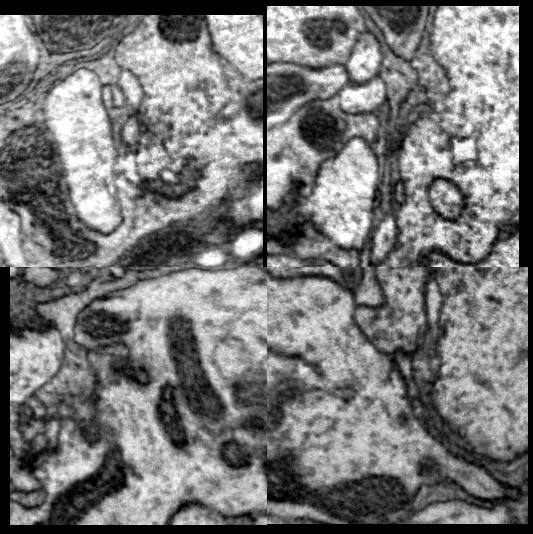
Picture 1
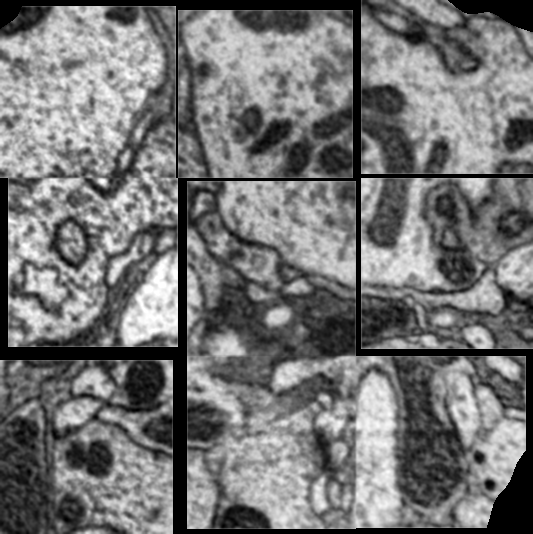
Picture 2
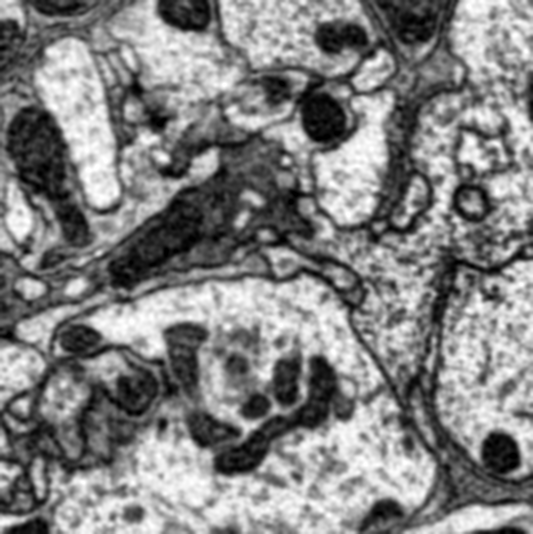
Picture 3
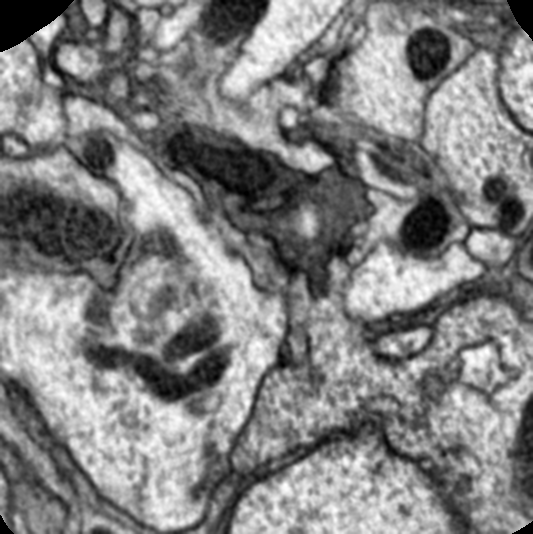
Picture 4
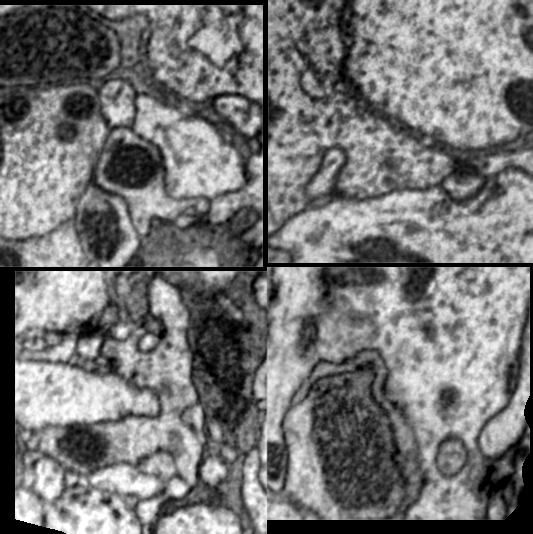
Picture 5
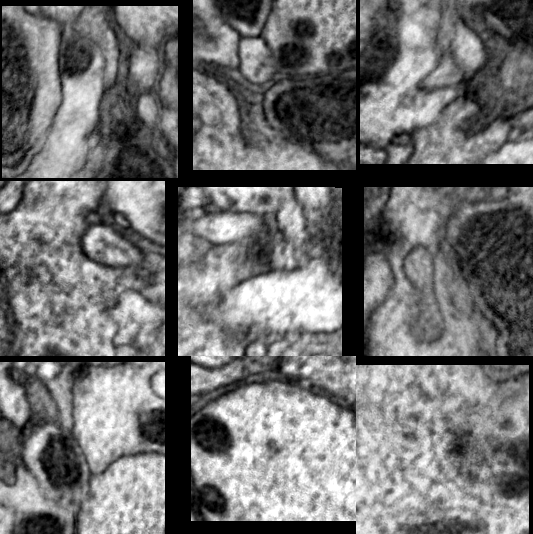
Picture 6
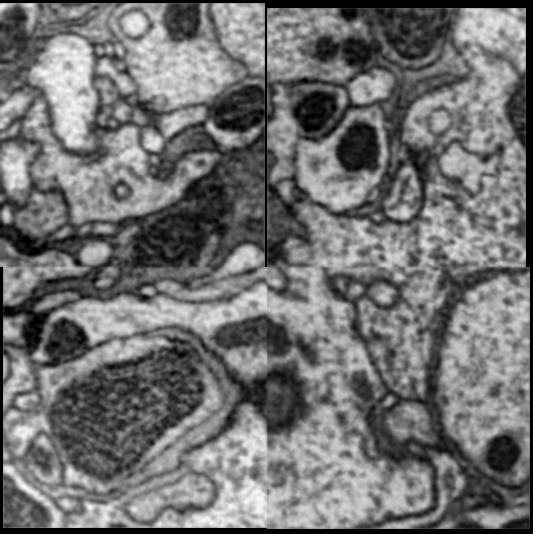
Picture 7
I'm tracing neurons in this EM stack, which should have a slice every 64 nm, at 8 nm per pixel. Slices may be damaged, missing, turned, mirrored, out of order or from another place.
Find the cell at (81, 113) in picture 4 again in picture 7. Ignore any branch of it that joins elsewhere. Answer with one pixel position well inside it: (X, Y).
(54, 301)

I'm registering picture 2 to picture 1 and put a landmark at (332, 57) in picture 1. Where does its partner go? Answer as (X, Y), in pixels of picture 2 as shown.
(97, 434)

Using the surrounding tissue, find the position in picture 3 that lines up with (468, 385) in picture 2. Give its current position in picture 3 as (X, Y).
(20, 250)

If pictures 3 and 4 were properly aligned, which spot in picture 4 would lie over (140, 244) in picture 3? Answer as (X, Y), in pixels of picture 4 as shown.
(212, 149)

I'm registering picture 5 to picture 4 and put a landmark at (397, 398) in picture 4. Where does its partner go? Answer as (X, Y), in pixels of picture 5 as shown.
(298, 79)

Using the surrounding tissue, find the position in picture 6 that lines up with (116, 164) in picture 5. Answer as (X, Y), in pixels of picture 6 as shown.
(55, 533)

